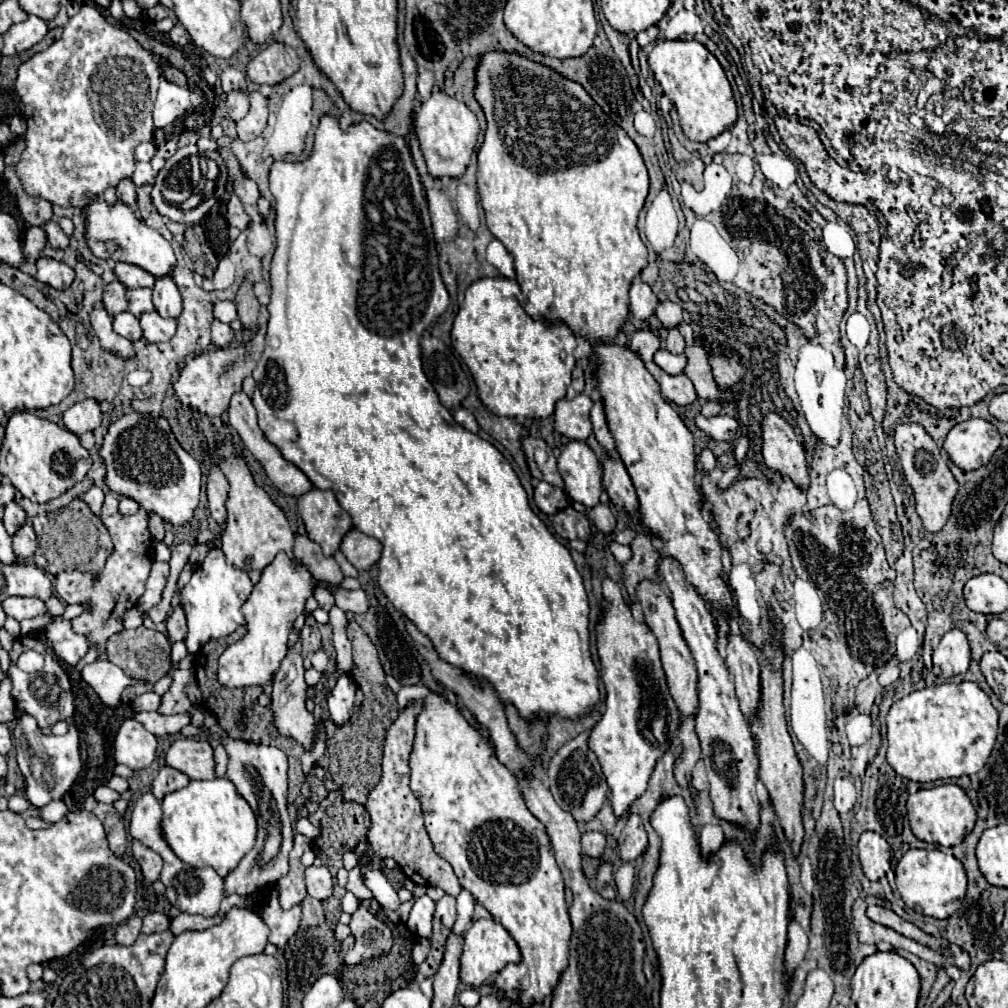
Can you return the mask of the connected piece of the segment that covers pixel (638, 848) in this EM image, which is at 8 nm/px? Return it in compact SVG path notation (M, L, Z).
M638 814L628 816L624 830L618 836L618 856L624 862L632 862L636 860L644 850L646 850L648 838L644 832L644 826L640 822Z

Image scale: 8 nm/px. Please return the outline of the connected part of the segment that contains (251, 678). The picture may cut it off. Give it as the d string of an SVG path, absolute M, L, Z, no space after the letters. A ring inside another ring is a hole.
M278 552L272 564L262 570L262 576L258 584L254 584L252 594L242 606L242 614L246 618L246 636L230 644L220 660L218 660L218 682L224 688L236 688L236 686L266 686L276 670L280 668L280 662L286 656L286 642L288 634L294 628L294 620L302 614L306 600L314 592L314 578L310 570L296 558L288 558L284 552Z

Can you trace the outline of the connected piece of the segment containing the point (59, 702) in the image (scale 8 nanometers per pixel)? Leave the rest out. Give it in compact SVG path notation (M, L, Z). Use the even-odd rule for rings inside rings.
M16 640L14 642L14 648L12 648L12 666L10 666L10 678L14 682L14 688L12 688L12 698L18 702L18 708L26 710L30 716L34 716L38 720L38 726L40 728L50 728L54 722L58 720L66 720L74 714L74 700L72 700L72 690L70 690L70 680L68 680L68 674L64 672L64 668L58 664L58 660L50 654L50 652L44 652L44 658L46 658L46 664L44 664L44 670L42 672L36 672L36 674L28 674L28 672L22 672L16 668L14 660L18 658L18 654L26 650L26 644L24 640Z

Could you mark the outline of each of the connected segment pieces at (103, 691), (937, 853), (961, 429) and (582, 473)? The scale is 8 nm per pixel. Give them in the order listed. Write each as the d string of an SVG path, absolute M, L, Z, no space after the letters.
M96 660L92 664L86 664L82 668L82 678L92 686L92 690L98 694L98 698L106 706L112 706L112 708L120 704L120 694L126 686L144 684L144 680L126 676L122 672L122 668L118 668L110 660Z
M938 848L908 850L896 864L896 890L908 908L932 918L950 918L966 896L966 872L960 860Z
M970 418L956 424L944 440L944 450L962 470L976 470L988 464L998 446L998 430L984 418Z
M572 440L558 458L558 470L564 478L566 492L574 502L584 504L588 510L598 504L602 492L602 468L586 442Z

